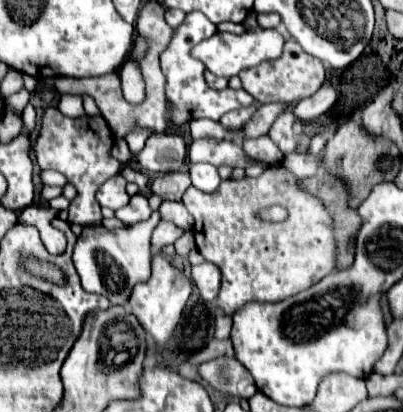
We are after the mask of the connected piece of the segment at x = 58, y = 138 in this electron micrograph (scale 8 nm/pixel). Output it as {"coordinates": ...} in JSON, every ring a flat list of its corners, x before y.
{"coordinates":[[47,108,39,138,35,142,37,150,37,164,41,168,51,168,61,174,77,188,75,200,71,200,69,206,69,222,81,224,81,226,93,226,101,224,101,208,95,200,97,188,111,176,115,176,121,170,121,164,109,156,109,148,113,146,113,132,109,130,107,122,103,118,67,118,57,108]]}

